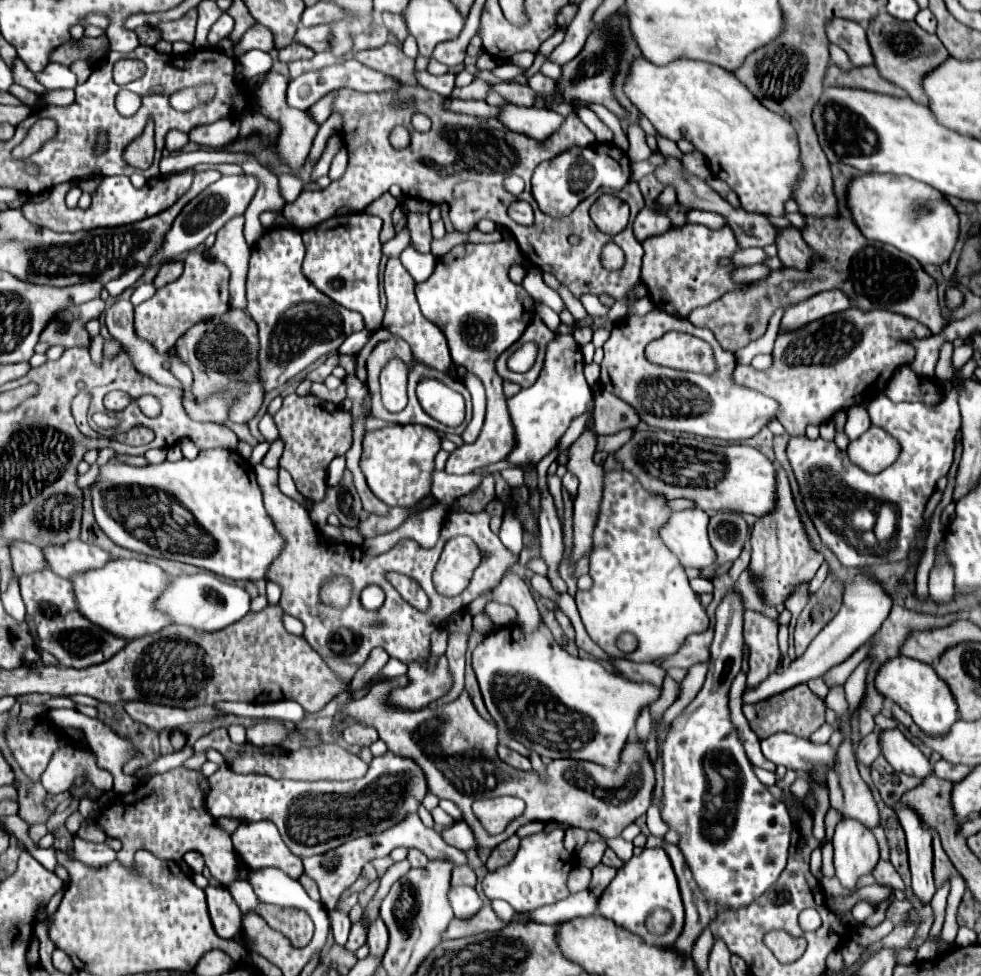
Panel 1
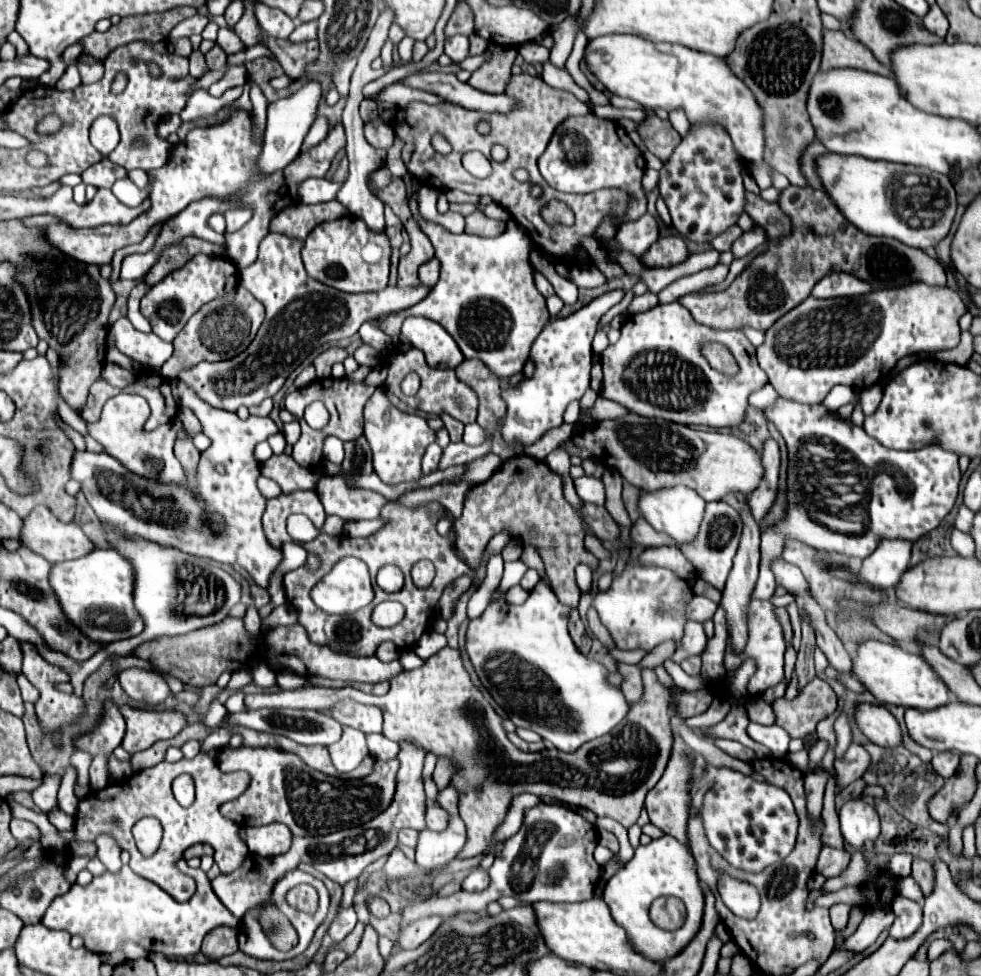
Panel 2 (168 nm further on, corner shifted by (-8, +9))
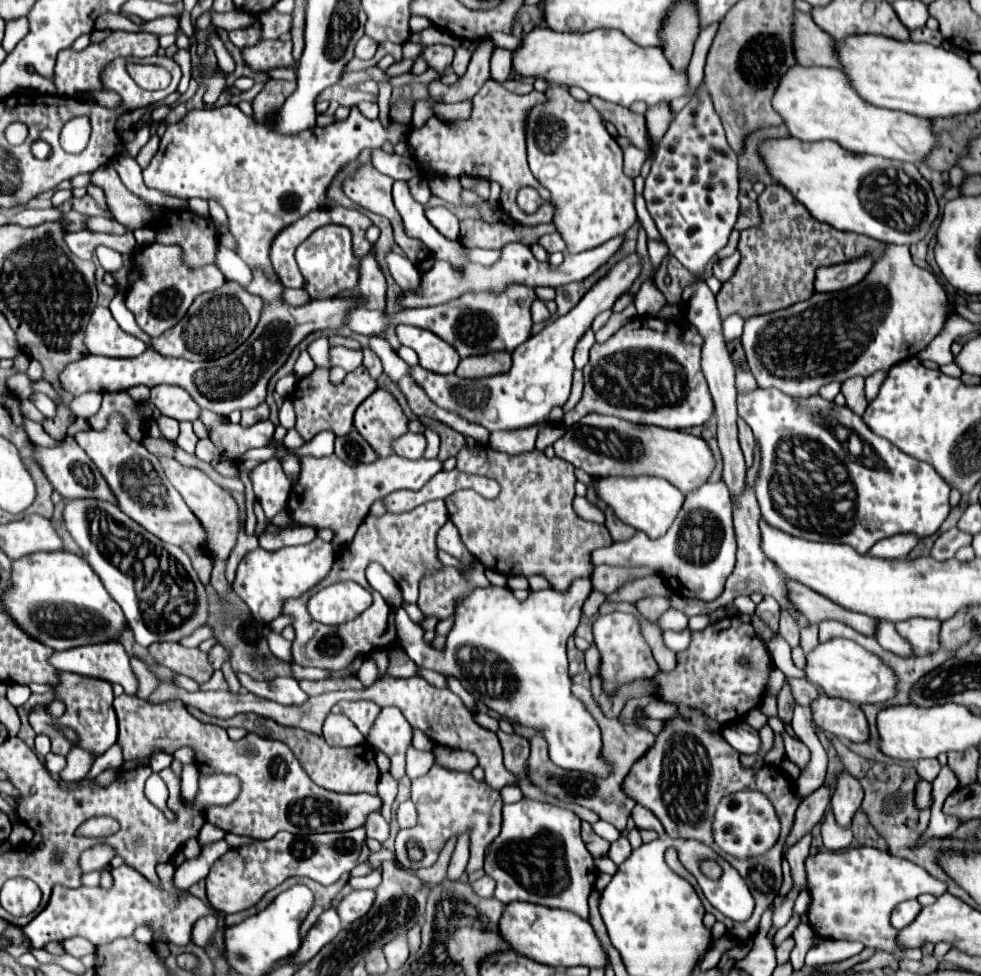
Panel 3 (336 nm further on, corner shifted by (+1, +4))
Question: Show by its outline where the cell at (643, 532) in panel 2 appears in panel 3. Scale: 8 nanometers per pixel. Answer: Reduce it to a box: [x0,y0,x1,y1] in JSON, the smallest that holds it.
[591,482,735,602]

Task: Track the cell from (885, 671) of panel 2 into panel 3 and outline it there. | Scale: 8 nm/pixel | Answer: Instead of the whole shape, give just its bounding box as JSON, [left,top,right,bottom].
[805,638,897,704]

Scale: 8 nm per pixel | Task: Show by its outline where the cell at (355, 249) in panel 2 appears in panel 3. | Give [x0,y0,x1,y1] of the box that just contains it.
[295,224,359,298]

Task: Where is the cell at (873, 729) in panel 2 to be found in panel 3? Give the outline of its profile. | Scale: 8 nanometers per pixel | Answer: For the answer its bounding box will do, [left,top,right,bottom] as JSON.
[811,694,869,742]

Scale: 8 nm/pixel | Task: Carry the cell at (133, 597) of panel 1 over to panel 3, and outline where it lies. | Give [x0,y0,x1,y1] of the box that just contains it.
[3,550,125,650]

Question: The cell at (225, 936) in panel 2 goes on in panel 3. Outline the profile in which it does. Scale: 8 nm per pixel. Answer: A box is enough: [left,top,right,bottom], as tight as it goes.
[191,916,217,948]

